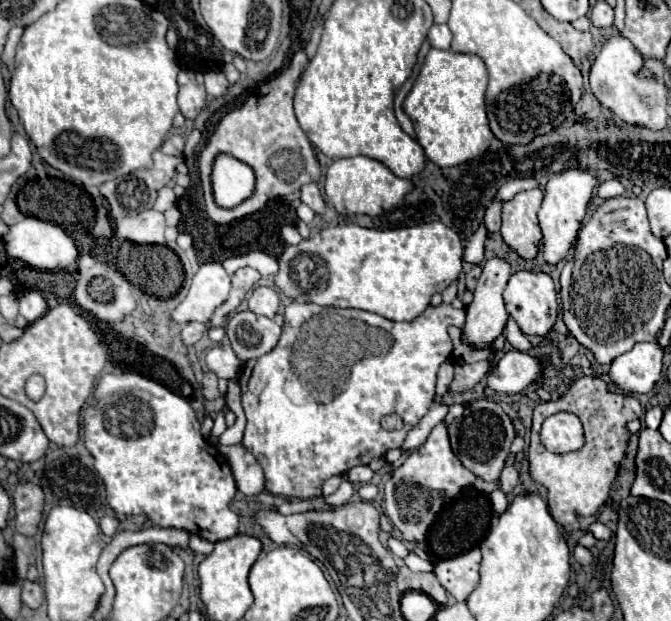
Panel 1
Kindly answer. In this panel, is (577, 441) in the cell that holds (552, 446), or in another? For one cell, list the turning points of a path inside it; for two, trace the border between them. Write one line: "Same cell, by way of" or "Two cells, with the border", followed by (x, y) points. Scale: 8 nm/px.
Same cell, by way of (565, 443)

